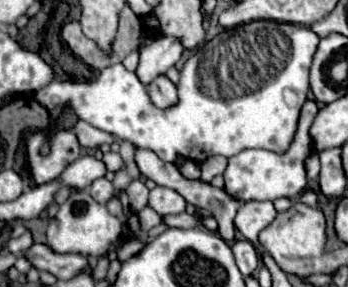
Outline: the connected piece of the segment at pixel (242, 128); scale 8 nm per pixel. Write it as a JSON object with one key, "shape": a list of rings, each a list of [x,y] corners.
{"shape":[[[251,21],[247,25],[225,29],[215,39],[203,43],[197,53],[185,61],[177,85],[179,99],[167,109],[155,107],[139,77],[127,71],[121,63],[103,69],[99,77],[91,83],[51,81],[47,87],[35,93],[35,99],[47,109],[69,103],[79,115],[79,119],[115,135],[117,141],[129,141],[133,147],[149,149],[159,159],[169,163],[175,163],[177,159],[191,159],[203,163],[209,157],[233,157],[245,149],[267,149],[273,153],[285,153],[293,141],[299,111],[307,101],[309,65],[313,53],[317,51],[317,45],[319,37],[305,25],[279,21]]]}

